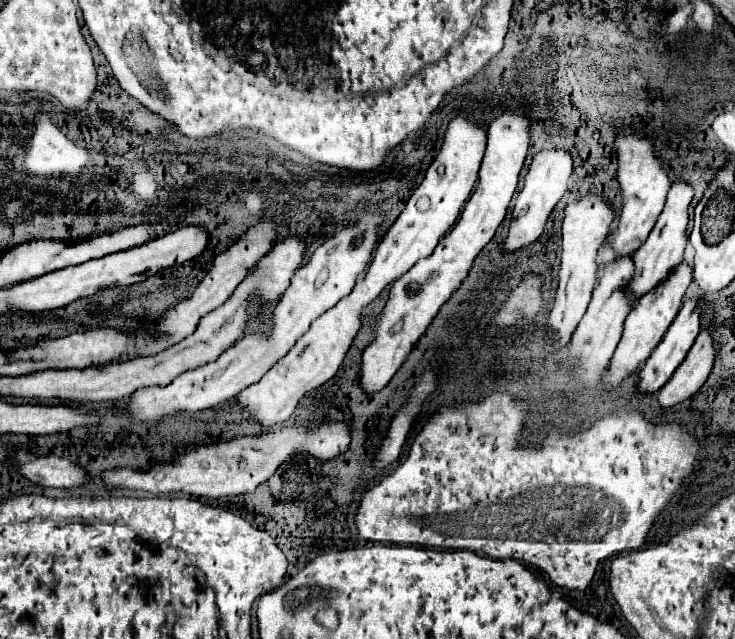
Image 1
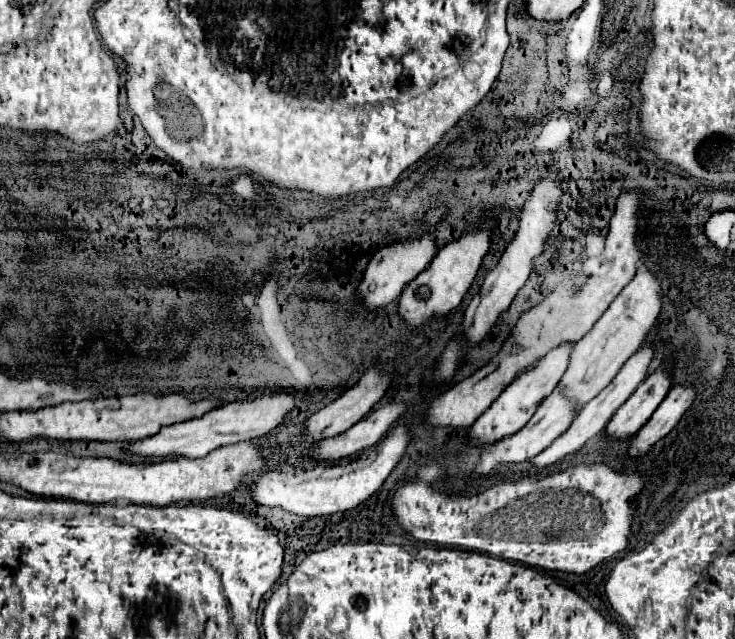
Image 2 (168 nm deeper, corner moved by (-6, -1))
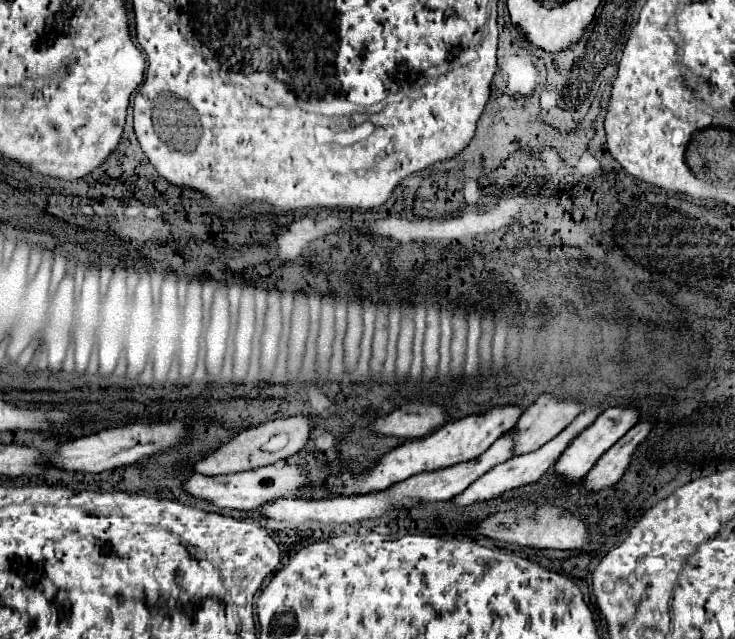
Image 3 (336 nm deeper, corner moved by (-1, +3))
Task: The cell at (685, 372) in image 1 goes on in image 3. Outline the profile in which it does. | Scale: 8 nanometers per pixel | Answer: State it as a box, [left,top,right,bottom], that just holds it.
[584,422,652,492]

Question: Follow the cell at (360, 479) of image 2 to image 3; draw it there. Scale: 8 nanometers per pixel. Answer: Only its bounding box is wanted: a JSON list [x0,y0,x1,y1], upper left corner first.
[182,462,308,510]

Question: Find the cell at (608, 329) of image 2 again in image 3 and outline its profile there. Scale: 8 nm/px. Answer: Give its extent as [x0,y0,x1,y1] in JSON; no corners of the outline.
[512,394,580,456]

